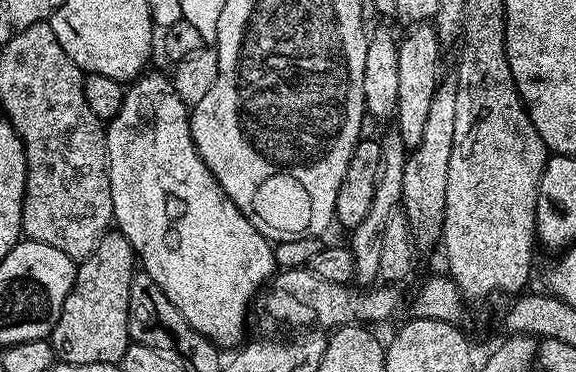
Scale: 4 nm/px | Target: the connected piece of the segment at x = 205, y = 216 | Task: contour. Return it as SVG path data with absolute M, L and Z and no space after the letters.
M151 73L126 87L119 117L110 119L105 130L114 225L129 240L142 269L167 291L174 306L184 305L183 286L187 290L195 286L193 279L183 282L179 275L182 270L187 274L195 270L191 262L182 266L187 242L203 242L205 269L235 270L236 280L255 290L276 273L272 243L227 198L200 161L191 139L189 107L175 95L170 77Z

